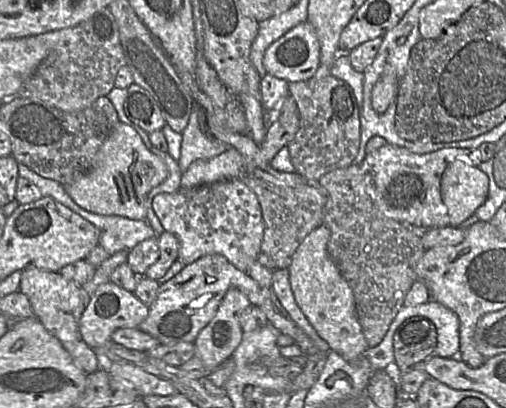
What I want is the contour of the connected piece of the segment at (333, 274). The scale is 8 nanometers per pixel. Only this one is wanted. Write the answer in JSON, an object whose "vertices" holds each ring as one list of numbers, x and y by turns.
{"vertices":[[325,224,305,237,288,267,290,284,298,306,327,342,330,351,338,353,347,362,356,362,368,345,356,314,353,292,328,254,329,239,330,230]]}

